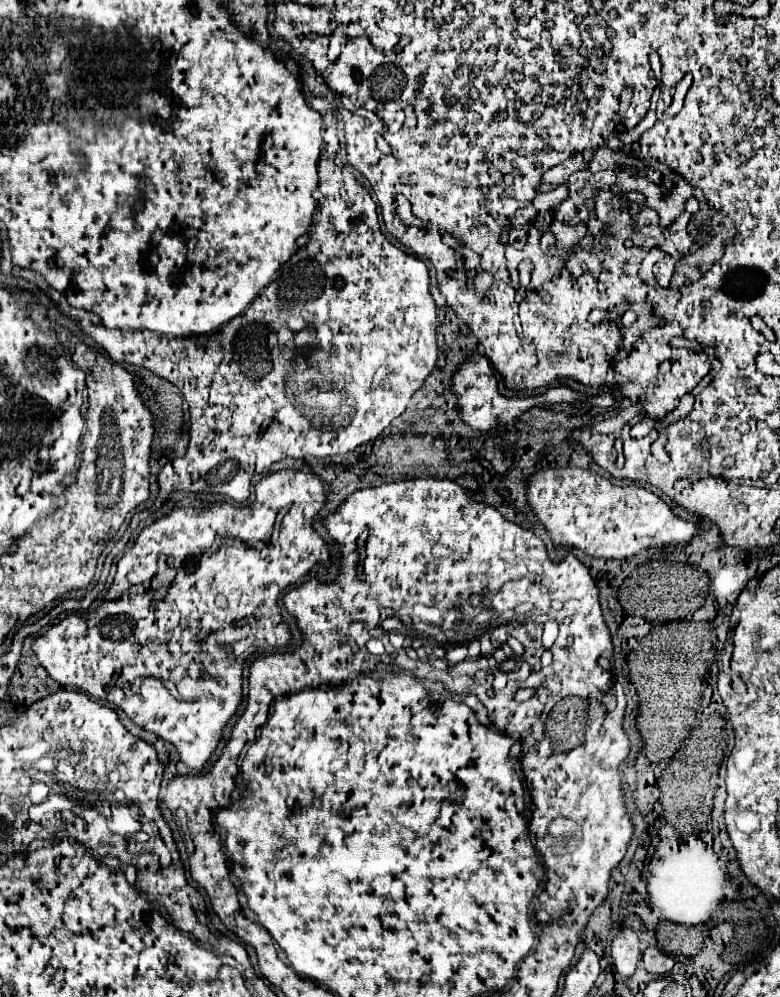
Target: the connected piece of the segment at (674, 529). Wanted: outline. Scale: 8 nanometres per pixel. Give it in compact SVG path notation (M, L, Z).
M548 468L528 482L528 504L556 546L580 548L594 558L630 558L644 548L690 542L698 524L674 514L658 494L636 484L614 484L582 468Z

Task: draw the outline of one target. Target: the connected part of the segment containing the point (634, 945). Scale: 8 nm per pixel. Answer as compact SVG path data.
M620 928L612 940L612 958L618 974L628 980L640 962L640 938L632 928Z

